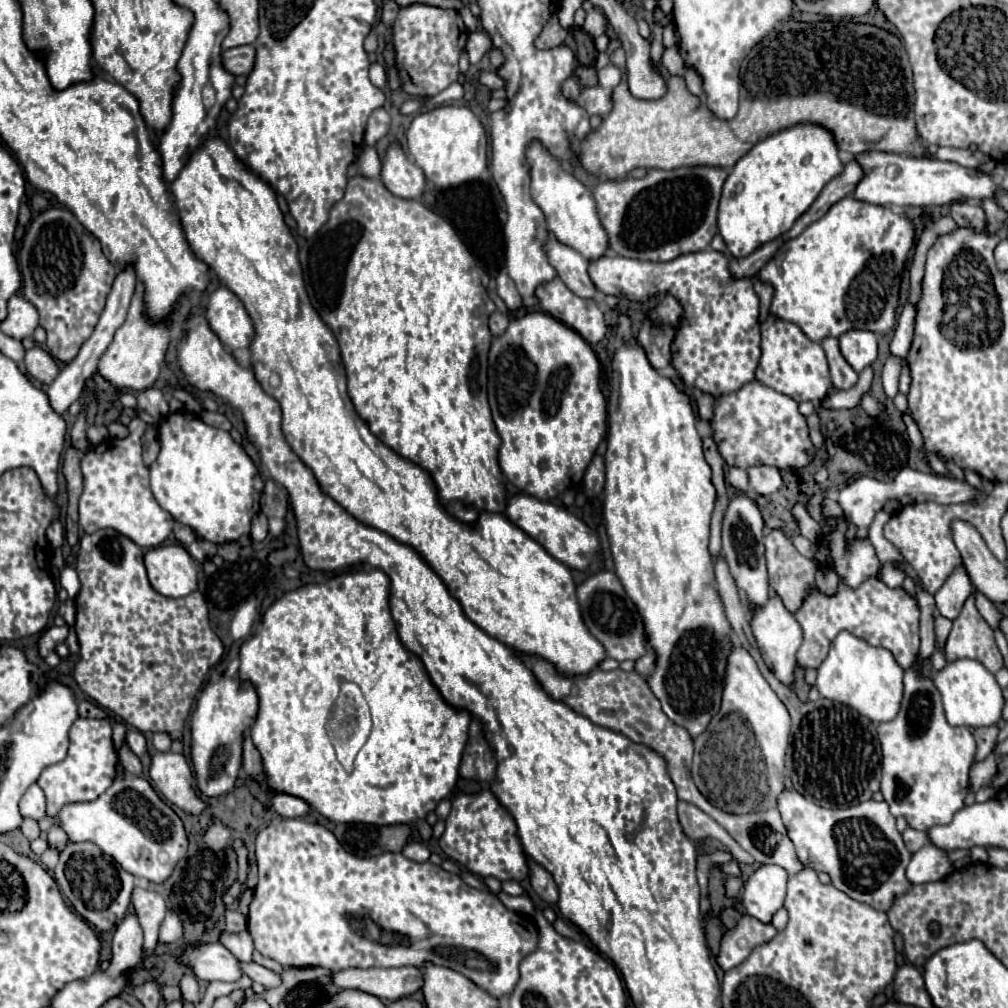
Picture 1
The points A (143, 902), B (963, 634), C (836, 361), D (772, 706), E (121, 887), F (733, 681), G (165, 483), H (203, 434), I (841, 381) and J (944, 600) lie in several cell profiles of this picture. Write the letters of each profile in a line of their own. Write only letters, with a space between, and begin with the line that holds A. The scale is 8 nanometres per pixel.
A
B
C I
D F
E
G H
J

